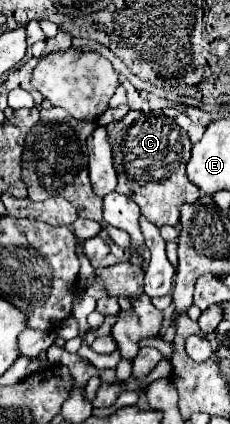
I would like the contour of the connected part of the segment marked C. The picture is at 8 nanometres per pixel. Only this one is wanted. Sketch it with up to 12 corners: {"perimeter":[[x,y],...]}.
{"perimeter":[[129,111],[111,127],[117,193],[155,225],[199,199],[187,133]]}

